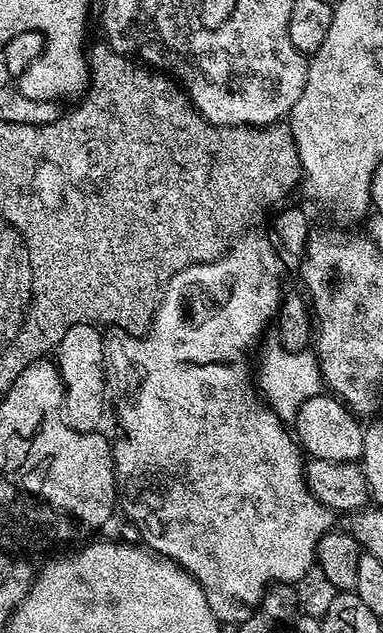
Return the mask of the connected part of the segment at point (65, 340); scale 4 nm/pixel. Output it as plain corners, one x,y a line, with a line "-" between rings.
78,323
62,335
54,350
54,364
64,384
62,412
68,424
83,433
93,432
104,413
104,337
100,333
97,326

